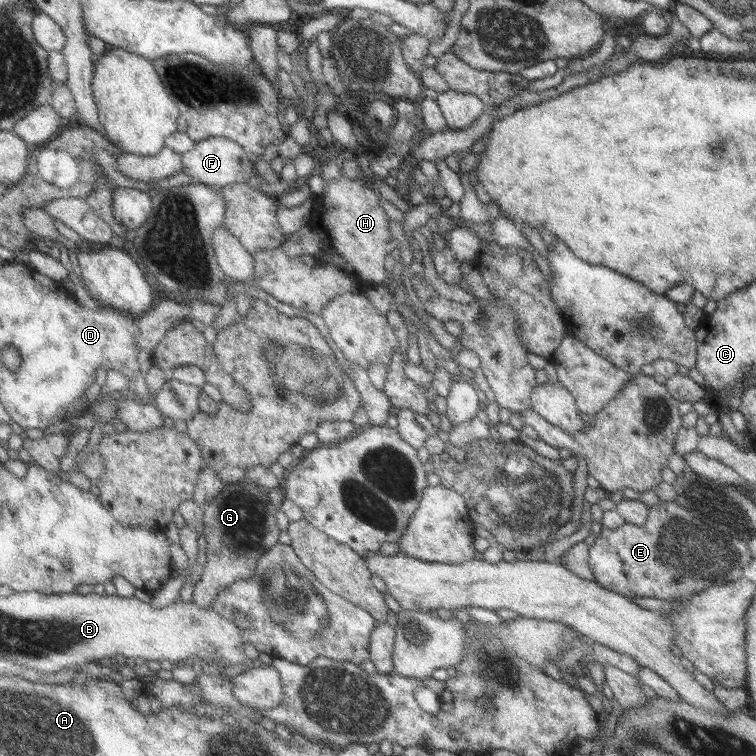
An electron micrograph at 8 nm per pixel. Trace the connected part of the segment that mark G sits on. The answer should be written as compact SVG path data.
M249 480L245 482L233 483L225 485L223 491L211 499L209 503L205 503L202 507L205 510L204 514L204 530L201 534L208 543L208 547L205 549L207 562L203 566L204 571L194 587L192 602L195 602L198 606L204 608L213 608L213 602L217 598L218 594L227 588L235 584L240 580L249 580L256 573L258 562L264 556L265 552L272 549L277 543L279 543L279 526L277 526L277 510L282 510L280 506L275 506L269 501L268 491L264 487L257 486L255 483L251 483Z

